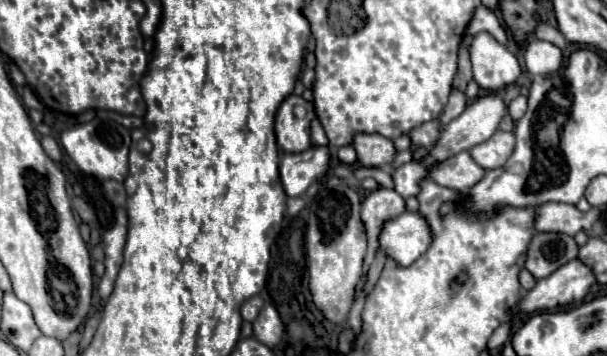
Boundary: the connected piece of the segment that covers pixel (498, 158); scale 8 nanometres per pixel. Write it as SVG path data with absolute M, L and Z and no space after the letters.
M495 131L495 137L487 139L483 145L475 145L475 149L471 149L471 157L485 169L497 169L503 167L505 161L511 157L515 147L515 135L513 133L505 133L505 131Z

